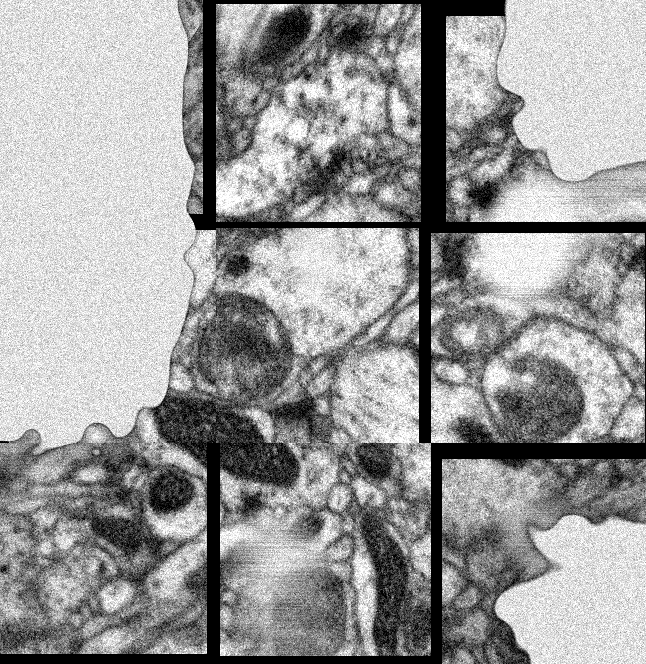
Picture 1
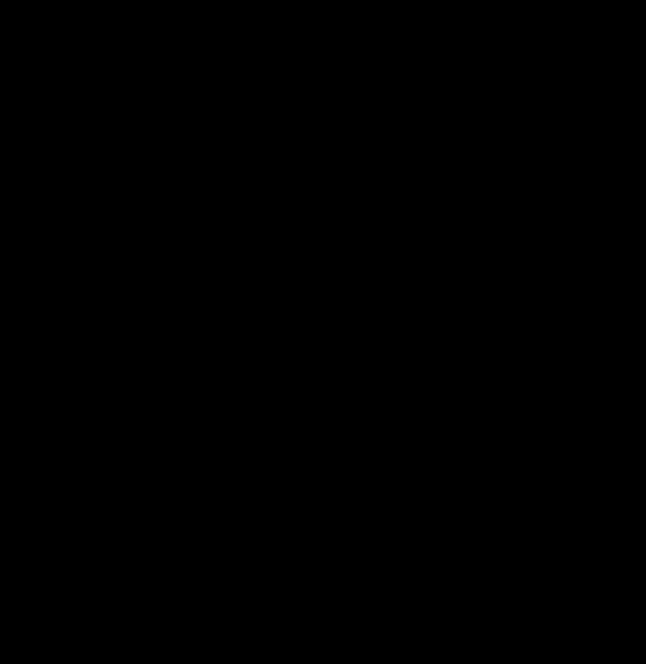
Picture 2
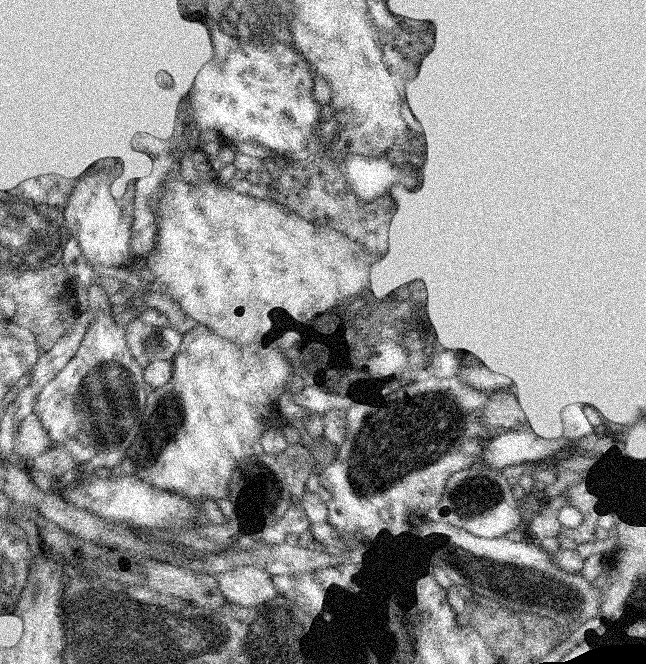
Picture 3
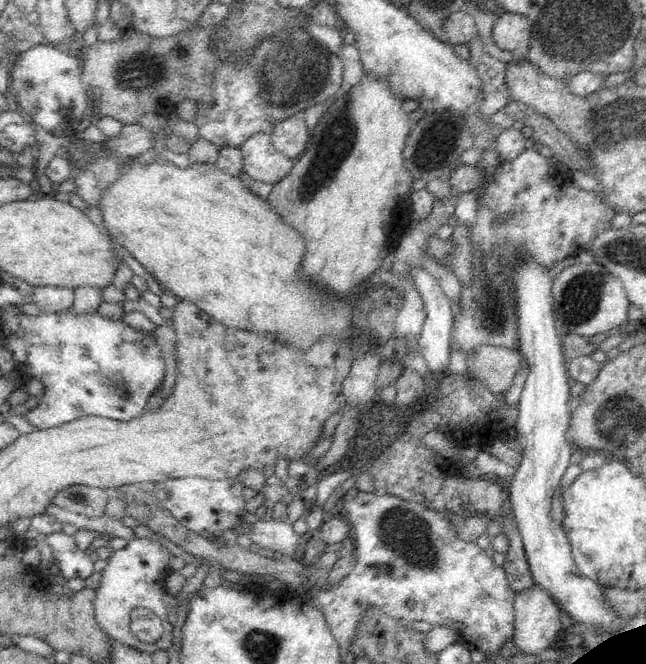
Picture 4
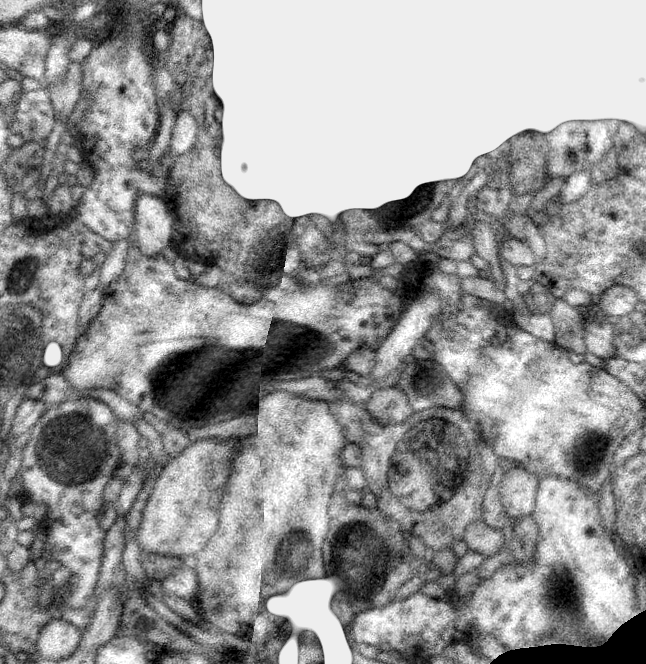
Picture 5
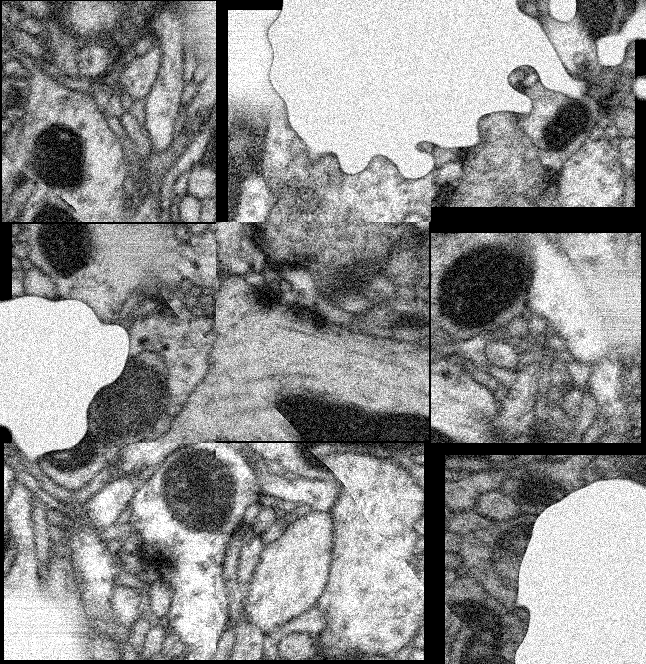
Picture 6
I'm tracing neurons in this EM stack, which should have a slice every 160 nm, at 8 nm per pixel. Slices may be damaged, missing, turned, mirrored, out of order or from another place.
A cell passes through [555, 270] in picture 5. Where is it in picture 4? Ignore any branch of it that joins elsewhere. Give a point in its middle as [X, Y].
[583, 21]

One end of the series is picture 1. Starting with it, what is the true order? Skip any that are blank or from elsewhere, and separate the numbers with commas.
1, 3, 4, 6, 5

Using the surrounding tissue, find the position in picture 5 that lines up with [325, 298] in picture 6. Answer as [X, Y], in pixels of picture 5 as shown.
[246, 266]

